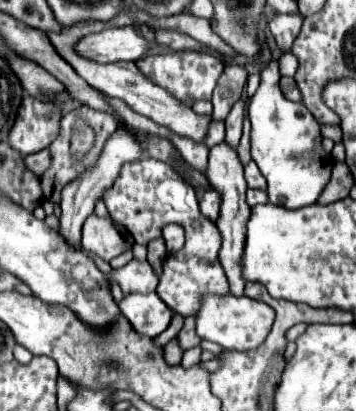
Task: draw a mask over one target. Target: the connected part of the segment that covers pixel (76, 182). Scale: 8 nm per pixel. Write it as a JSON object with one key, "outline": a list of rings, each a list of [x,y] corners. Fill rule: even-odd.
{"outline":[[[119,127],[105,143],[97,163],[89,169],[85,169],[77,179],[73,179],[73,183],[65,185],[65,193],[61,193],[61,217],[59,217],[59,235],[67,241],[73,243],[73,247],[81,247],[81,225],[85,221],[85,217],[89,215],[89,211],[95,209],[95,201],[103,195],[105,189],[111,187],[111,183],[115,181],[115,177],[119,175],[123,163],[127,161],[137,161],[141,159],[145,153],[145,145],[137,139],[135,133],[131,133],[129,129]]]}

